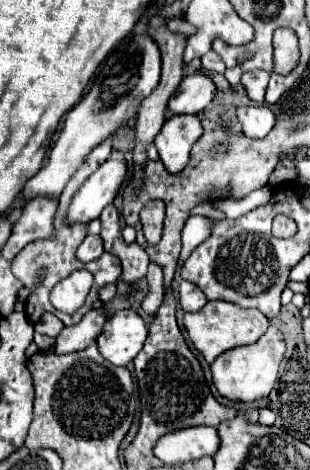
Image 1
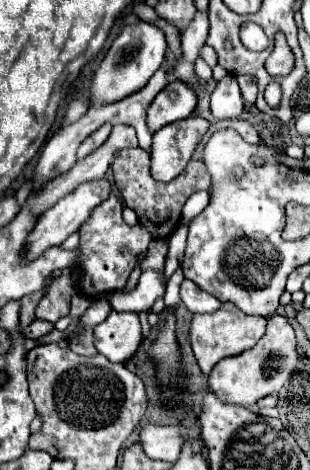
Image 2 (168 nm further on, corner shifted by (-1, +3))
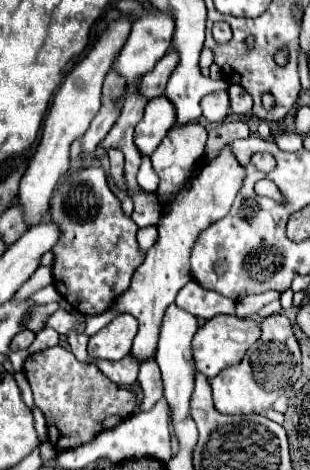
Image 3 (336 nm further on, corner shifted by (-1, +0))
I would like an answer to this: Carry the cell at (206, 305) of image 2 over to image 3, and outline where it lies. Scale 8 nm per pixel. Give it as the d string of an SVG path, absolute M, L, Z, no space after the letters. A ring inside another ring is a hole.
M190 281L178 291L176 305L182 307L184 311L192 313L198 319L210 319L220 313L234 315L236 303L216 291L208 291L204 287L200 287L196 281Z

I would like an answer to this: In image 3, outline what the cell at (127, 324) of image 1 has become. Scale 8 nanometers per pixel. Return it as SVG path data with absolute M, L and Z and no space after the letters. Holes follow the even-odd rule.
M118 315L102 331L90 337L88 353L92 357L118 361L126 353L130 353L136 331L138 331L138 321L132 315Z

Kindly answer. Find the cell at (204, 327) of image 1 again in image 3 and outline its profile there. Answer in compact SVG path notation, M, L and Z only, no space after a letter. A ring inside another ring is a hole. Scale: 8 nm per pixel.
M216 315L208 319L194 335L192 339L192 351L194 351L194 361L196 369L204 373L208 379L216 377L222 369L240 363L244 353L252 343L256 343L260 337L260 325L252 319L240 319L236 315Z

